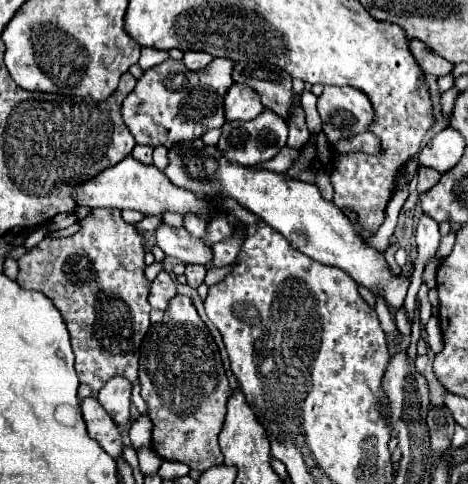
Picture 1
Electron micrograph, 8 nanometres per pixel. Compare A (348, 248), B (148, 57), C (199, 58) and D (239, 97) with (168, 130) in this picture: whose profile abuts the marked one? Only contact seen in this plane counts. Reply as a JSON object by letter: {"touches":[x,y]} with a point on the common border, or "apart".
{"A":{"touches":[184,142]},"B":{"touches":[156,65]},"C":{"touches":[194,70]},"D":{"touches":[223,102]}}

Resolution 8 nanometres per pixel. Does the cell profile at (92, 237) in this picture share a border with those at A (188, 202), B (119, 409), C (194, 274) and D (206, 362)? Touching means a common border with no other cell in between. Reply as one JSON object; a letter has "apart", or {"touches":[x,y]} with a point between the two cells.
{"A":{"touches":[107,207]},"B":{"touches":[122,377]},"C":"apart","D":{"touches":[137,372]}}

